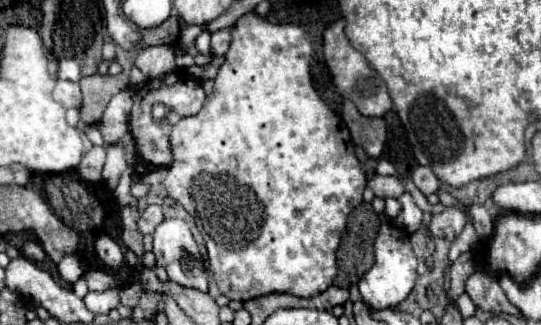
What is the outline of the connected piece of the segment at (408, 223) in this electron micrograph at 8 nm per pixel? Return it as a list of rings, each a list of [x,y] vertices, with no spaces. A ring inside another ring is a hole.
[[[403,193],[399,197],[403,209],[395,219],[395,225],[399,225],[401,229],[405,229],[407,233],[415,233],[421,227],[421,209],[415,205],[411,193]]]

